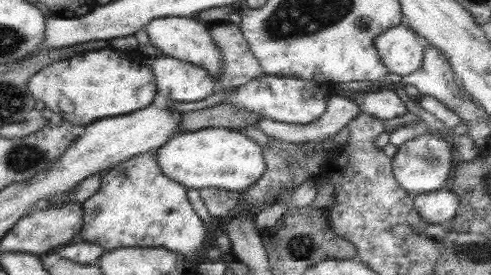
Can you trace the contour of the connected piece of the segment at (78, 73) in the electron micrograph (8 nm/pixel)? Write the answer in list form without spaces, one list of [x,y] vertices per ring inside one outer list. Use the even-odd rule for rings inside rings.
[[[112,48],[82,52],[78,56],[44,66],[28,78],[30,96],[46,106],[54,118],[68,122],[72,126],[90,126],[98,120],[130,116],[152,104],[156,92],[156,82],[152,68],[144,62],[132,62],[128,56],[118,54]]]

